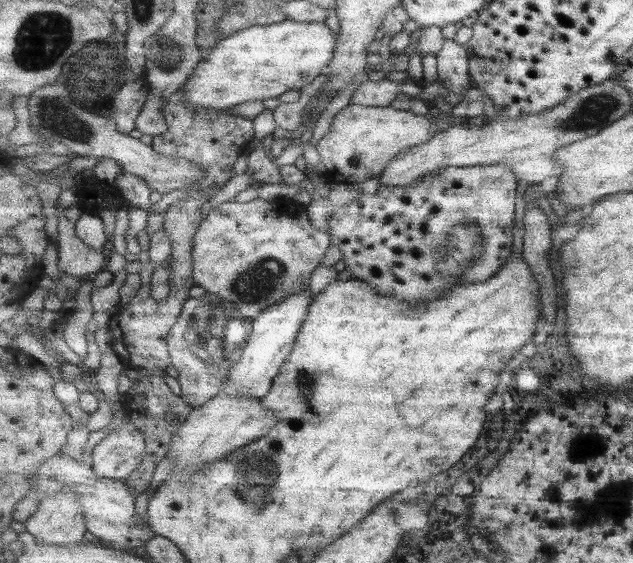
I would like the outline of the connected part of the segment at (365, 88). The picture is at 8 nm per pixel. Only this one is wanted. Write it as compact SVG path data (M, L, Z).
M389 79L370 81L362 84L354 93L352 103L364 106L393 106L402 92L402 81L393 82Z

